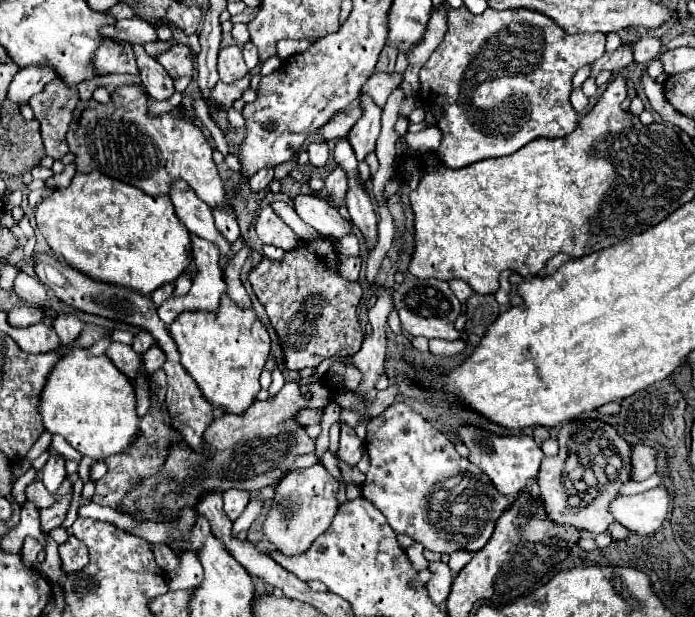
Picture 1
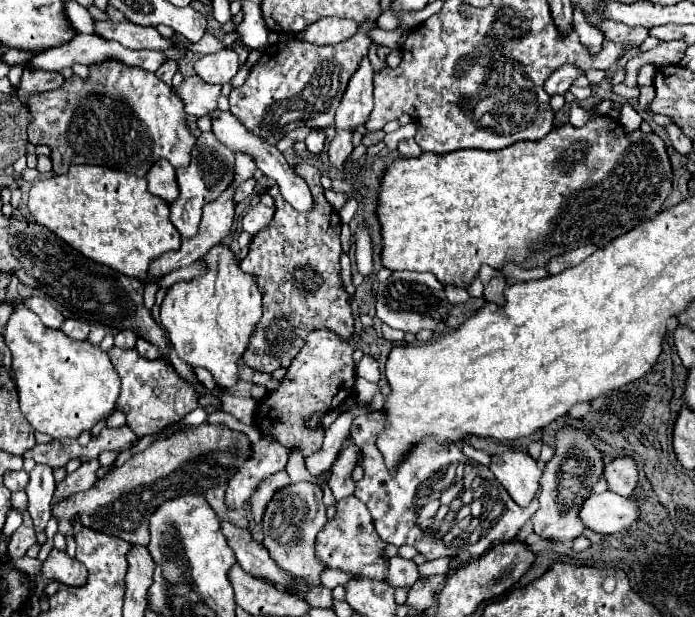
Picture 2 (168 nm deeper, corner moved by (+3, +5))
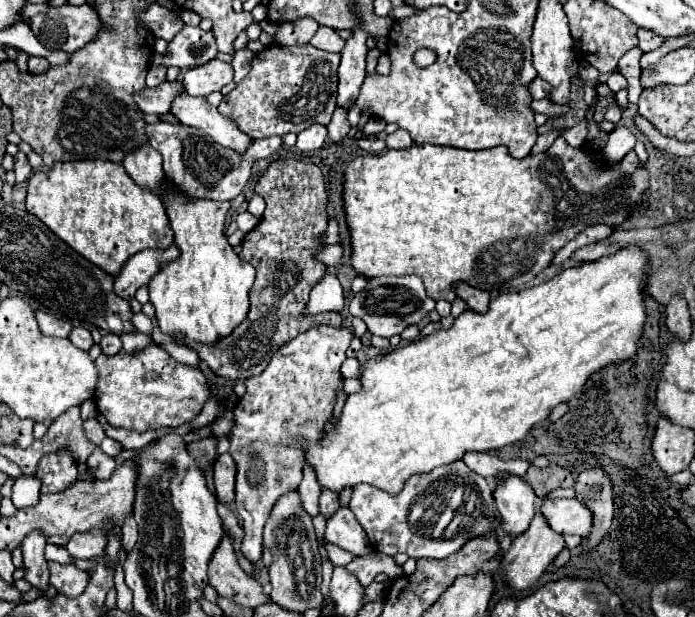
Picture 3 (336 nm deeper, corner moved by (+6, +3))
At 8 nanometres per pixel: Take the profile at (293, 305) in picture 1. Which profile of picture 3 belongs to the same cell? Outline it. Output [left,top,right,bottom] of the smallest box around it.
[194,159,342,381]

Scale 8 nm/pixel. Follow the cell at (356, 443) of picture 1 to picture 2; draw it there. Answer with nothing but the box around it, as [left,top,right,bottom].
[329,445,359,501]

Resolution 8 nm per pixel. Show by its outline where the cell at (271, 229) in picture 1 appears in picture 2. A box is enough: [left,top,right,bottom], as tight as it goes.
[243,205,275,235]

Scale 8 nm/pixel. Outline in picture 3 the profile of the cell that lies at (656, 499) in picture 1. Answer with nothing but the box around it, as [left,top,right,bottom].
[540,499,594,537]

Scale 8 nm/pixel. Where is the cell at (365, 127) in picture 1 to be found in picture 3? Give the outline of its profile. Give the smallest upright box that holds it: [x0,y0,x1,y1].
[338,29,368,111]

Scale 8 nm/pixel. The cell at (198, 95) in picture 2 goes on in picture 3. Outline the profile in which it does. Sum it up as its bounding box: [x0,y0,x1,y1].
[136,81,184,115]

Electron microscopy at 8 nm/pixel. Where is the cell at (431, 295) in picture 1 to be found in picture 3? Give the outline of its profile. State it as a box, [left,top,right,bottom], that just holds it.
[350,275,436,337]

